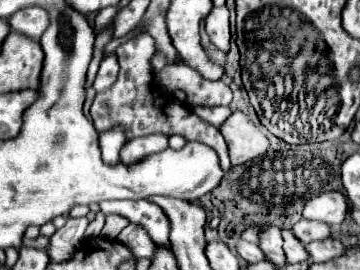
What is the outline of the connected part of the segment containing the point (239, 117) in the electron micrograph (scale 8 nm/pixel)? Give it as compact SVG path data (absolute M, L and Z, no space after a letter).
M232 112L218 130L228 144L232 164L246 164L270 148L268 138L242 112Z

